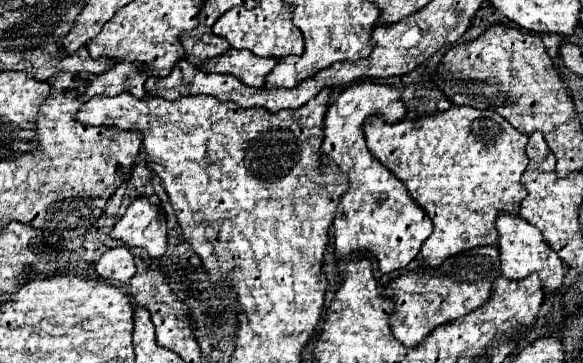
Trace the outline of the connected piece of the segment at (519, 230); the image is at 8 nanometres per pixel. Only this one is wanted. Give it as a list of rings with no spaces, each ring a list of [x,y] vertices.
[[[500,214],[496,220],[496,230],[498,230],[498,252],[500,252],[500,262],[502,262],[502,274],[512,280],[520,280],[536,272],[542,280],[542,290],[544,292],[558,292],[564,284],[564,266],[560,256],[544,242],[540,230],[532,224],[528,224],[520,216],[510,216],[510,214]]]

